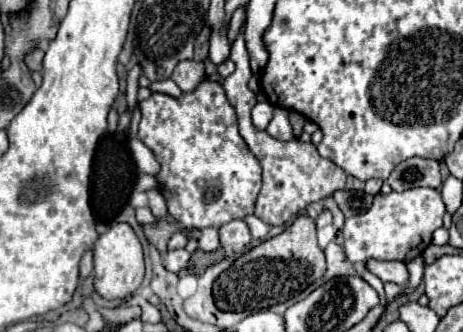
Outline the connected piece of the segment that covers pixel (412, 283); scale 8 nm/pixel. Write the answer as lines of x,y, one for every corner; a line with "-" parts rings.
421,255
415,257
413,261
407,263
407,267
409,267
409,283
405,287
405,293
411,293
421,283
421,279
423,279
423,267
425,267
423,257

